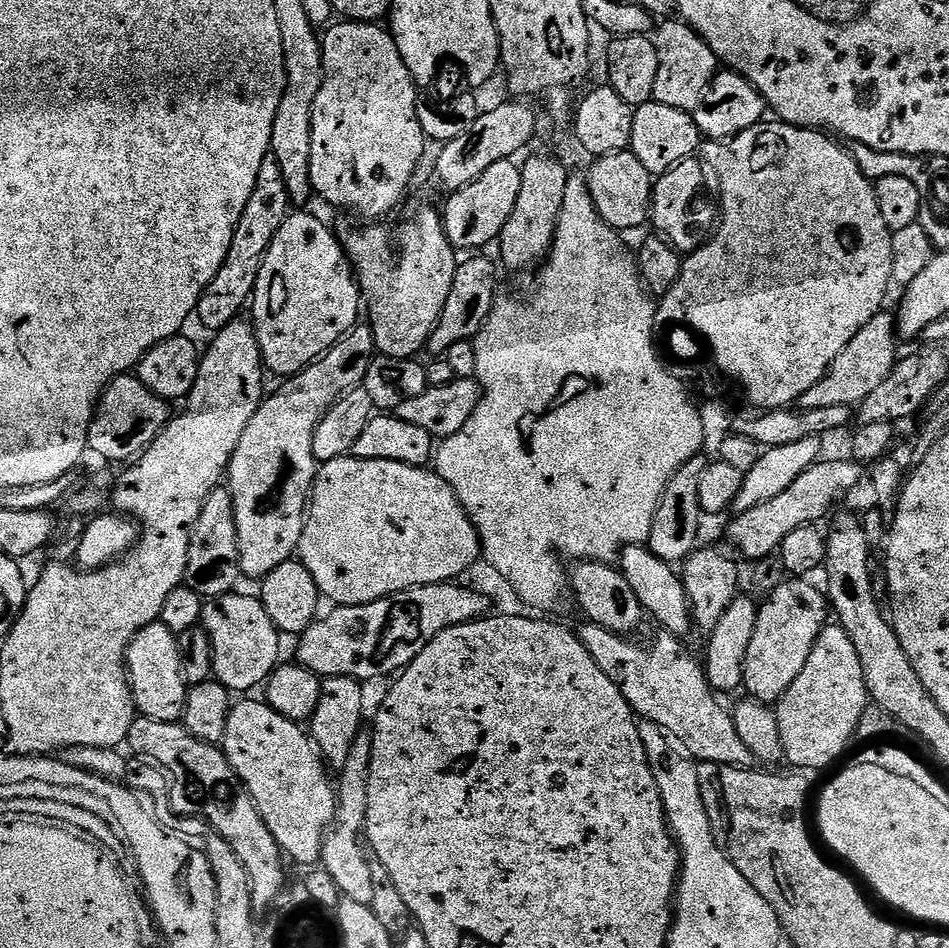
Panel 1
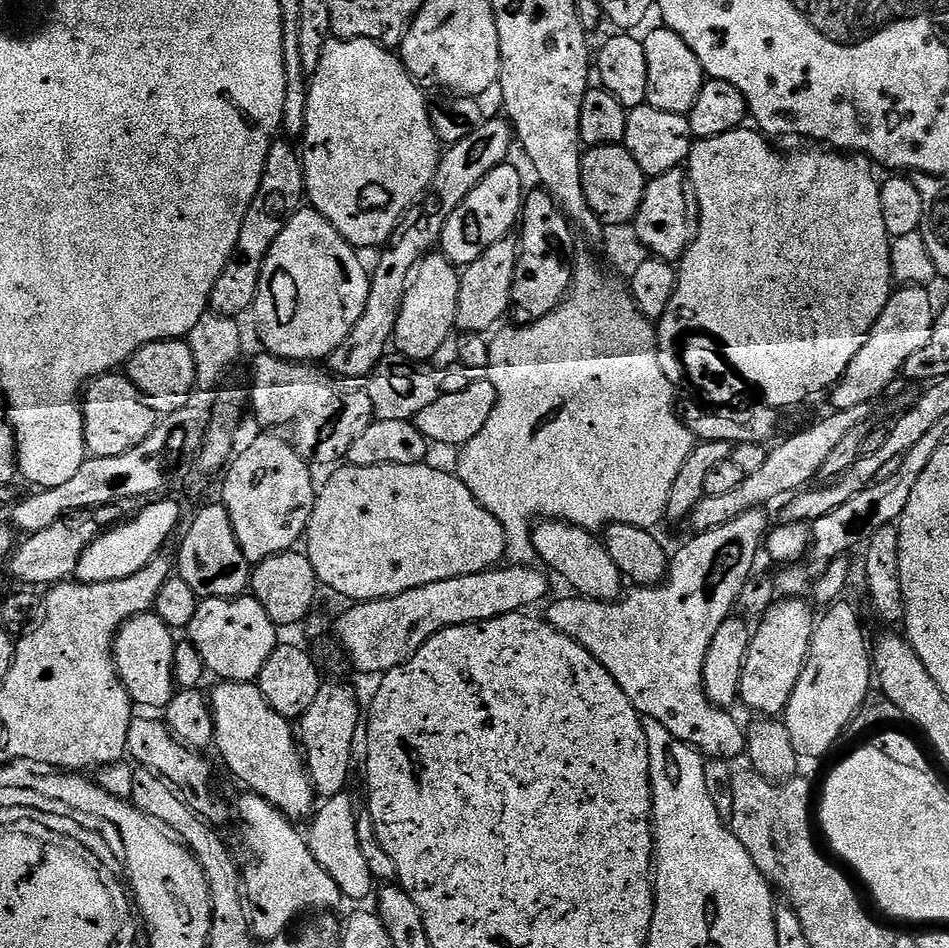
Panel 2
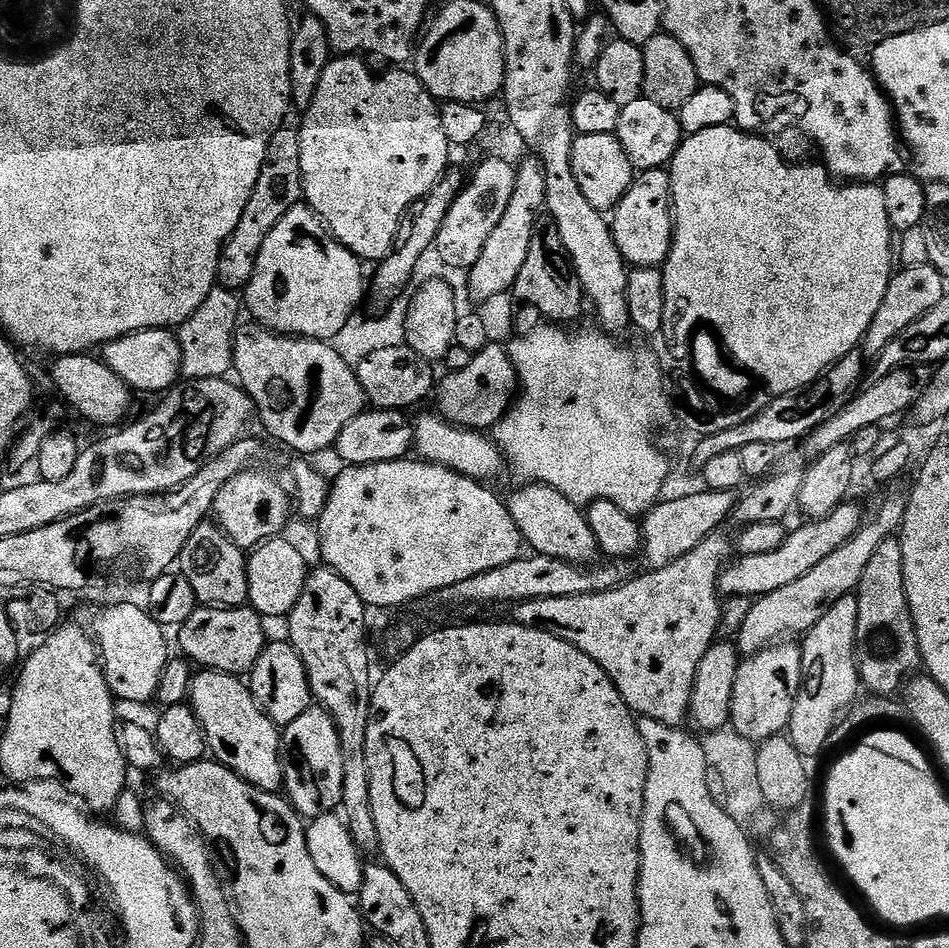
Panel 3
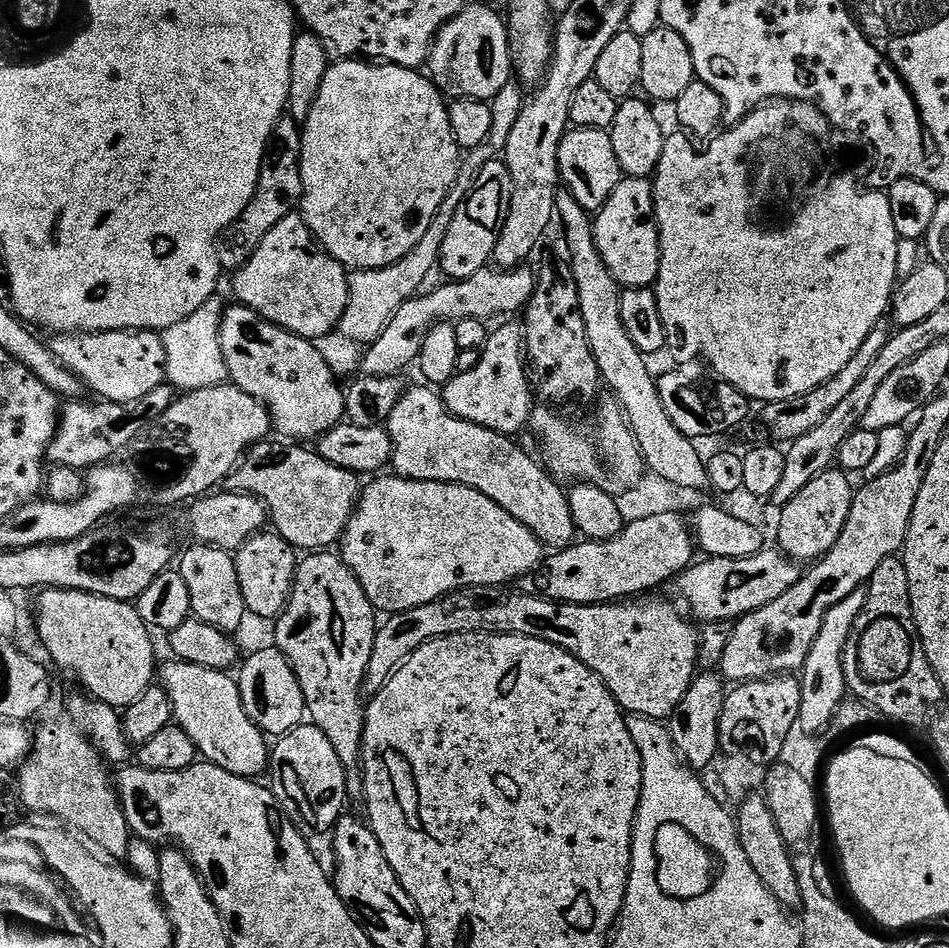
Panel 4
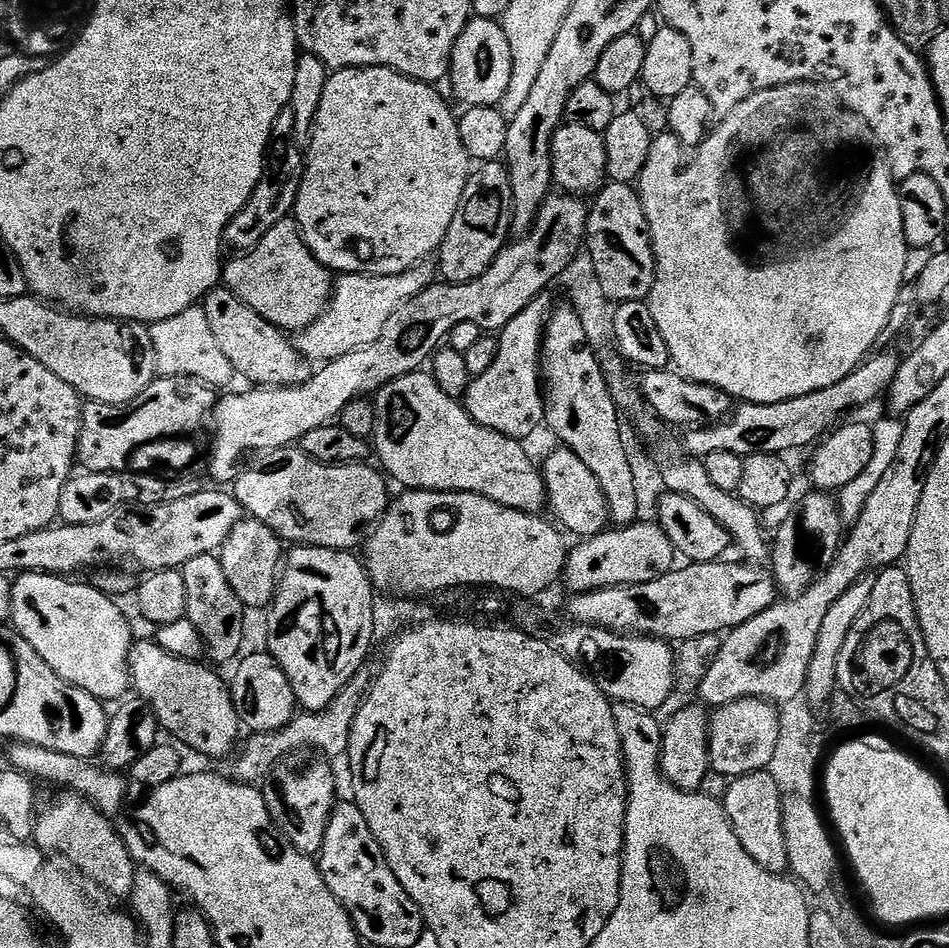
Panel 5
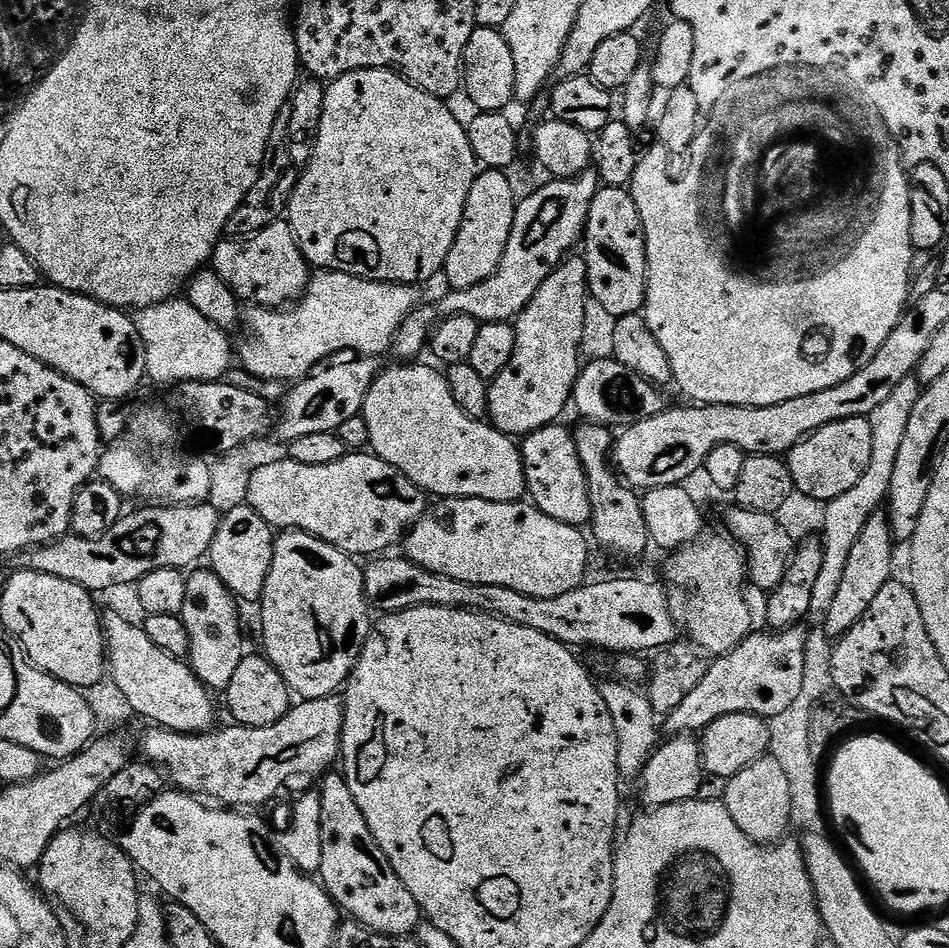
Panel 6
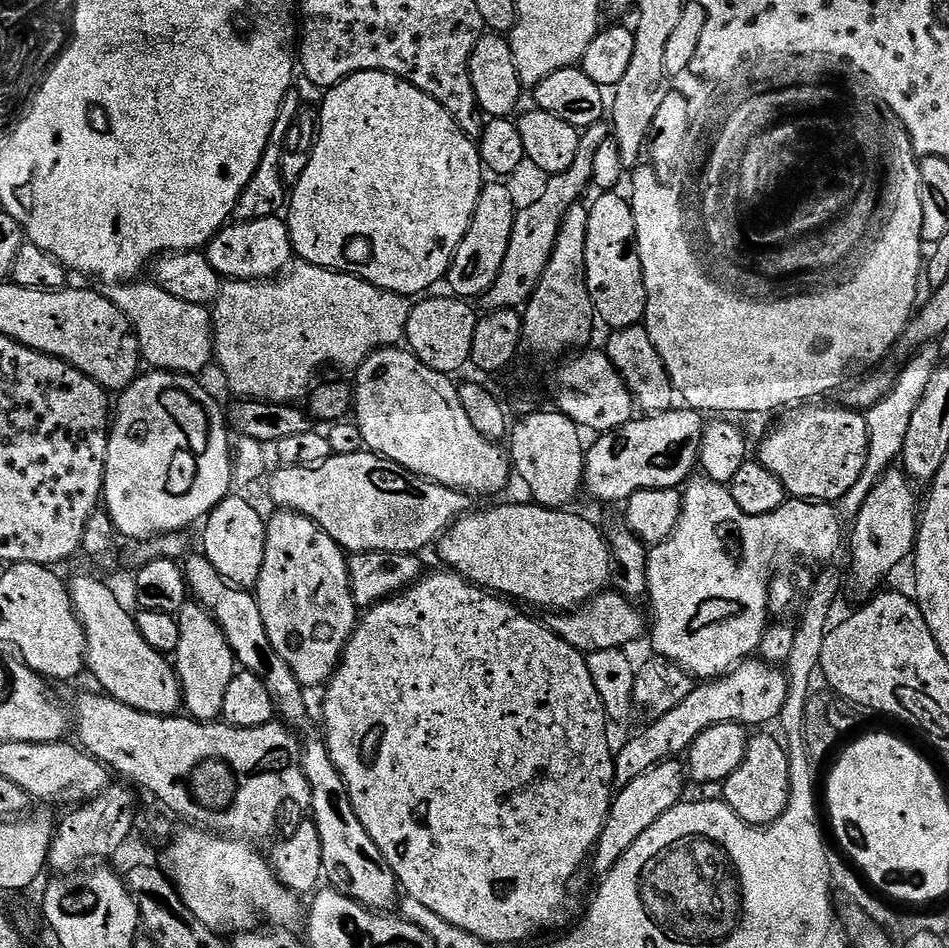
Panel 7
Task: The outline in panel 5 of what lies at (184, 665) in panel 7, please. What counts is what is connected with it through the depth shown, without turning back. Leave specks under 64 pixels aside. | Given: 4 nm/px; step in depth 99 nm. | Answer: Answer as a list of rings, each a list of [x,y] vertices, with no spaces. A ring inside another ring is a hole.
[[[202,554],[198,558],[190,558],[190,562],[184,564],[182,571],[186,582],[186,610],[188,611],[186,619],[199,630],[200,636],[204,639],[207,659],[231,665],[245,651],[246,609],[238,594],[230,590],[230,582],[226,582],[226,574],[222,571],[219,555]]]

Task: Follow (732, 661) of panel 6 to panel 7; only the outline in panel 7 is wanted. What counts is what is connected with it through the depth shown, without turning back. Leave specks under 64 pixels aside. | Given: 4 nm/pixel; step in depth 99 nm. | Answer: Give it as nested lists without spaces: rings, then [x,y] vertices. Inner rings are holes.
[[[749,658],[738,667],[733,668],[727,676],[718,680],[700,682],[693,687],[686,702],[674,706],[666,718],[657,724],[641,727],[637,736],[632,736],[624,745],[619,745],[615,753],[616,784],[623,786],[634,782],[646,770],[658,766],[663,760],[671,760],[687,753],[694,738],[702,734],[702,730],[710,730],[710,726],[719,724],[768,724],[779,721],[780,711],[786,706],[788,693],[787,675],[779,667],[764,663],[759,658]]]

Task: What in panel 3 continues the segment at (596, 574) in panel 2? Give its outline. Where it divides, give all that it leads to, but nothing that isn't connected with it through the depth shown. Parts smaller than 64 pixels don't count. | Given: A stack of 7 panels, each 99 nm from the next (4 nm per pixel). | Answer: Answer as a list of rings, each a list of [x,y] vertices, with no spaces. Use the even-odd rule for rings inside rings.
[[[525,483],[523,486],[520,486],[520,489],[518,489],[512,497],[507,497],[506,503],[508,505],[508,513],[510,514],[510,518],[514,518],[514,526],[518,526],[518,530],[520,531],[521,541],[523,541],[523,543],[527,545],[527,547],[529,544],[529,546],[532,547],[531,551],[535,553],[535,555],[549,556],[550,558],[554,558],[555,560],[561,560],[562,562],[566,562],[567,564],[575,564],[577,566],[591,565],[593,563],[593,561],[591,562],[591,560],[594,559],[595,556],[598,556],[598,549],[596,547],[594,532],[590,530],[587,515],[585,515],[585,513],[582,511],[581,505],[572,504],[562,494],[558,494],[558,490],[554,490],[553,488],[548,487],[548,485],[546,484]]]

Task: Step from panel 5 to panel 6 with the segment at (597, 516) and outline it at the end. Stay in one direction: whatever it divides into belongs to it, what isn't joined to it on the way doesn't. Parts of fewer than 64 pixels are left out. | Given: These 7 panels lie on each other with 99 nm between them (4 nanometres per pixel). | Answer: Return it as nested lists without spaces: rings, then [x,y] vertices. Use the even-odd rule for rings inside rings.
[[[557,422],[523,437],[519,450],[524,458],[526,492],[542,514],[550,514],[550,518],[558,518],[558,522],[580,528],[592,519],[590,490],[586,486],[586,470],[578,458],[576,437],[562,425]]]

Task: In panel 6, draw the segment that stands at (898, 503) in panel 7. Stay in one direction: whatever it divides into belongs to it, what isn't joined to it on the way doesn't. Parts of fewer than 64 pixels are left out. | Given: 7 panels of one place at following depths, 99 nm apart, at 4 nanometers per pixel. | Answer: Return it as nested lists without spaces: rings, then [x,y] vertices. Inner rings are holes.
[[[883,511],[875,512],[866,522],[866,530],[858,534],[858,542],[854,542],[854,550],[850,550],[850,559],[846,561],[846,574],[838,586],[838,594],[830,605],[830,610],[823,613],[822,627],[827,636],[839,638],[847,632],[870,610],[870,602],[882,591],[882,586],[893,579],[892,572],[892,527],[888,524],[888,517]]]

